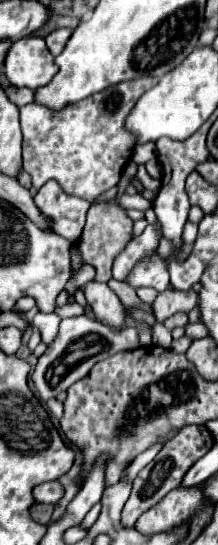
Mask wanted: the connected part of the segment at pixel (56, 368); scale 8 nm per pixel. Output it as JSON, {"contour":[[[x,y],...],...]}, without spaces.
{"contour":[[[84,314],[74,316],[74,318],[64,318],[60,322],[58,336],[52,342],[52,348],[48,348],[38,358],[38,364],[32,372],[32,382],[34,382],[34,388],[40,396],[40,400],[48,402],[50,398],[56,398],[60,392],[66,392],[74,382],[82,380],[92,370],[94,364],[98,364],[118,352],[132,350],[132,348],[128,348],[128,344],[140,346],[136,340],[136,332],[132,332],[132,328],[124,328],[124,332],[112,332],[110,328],[104,328],[104,324],[88,320]]]}

